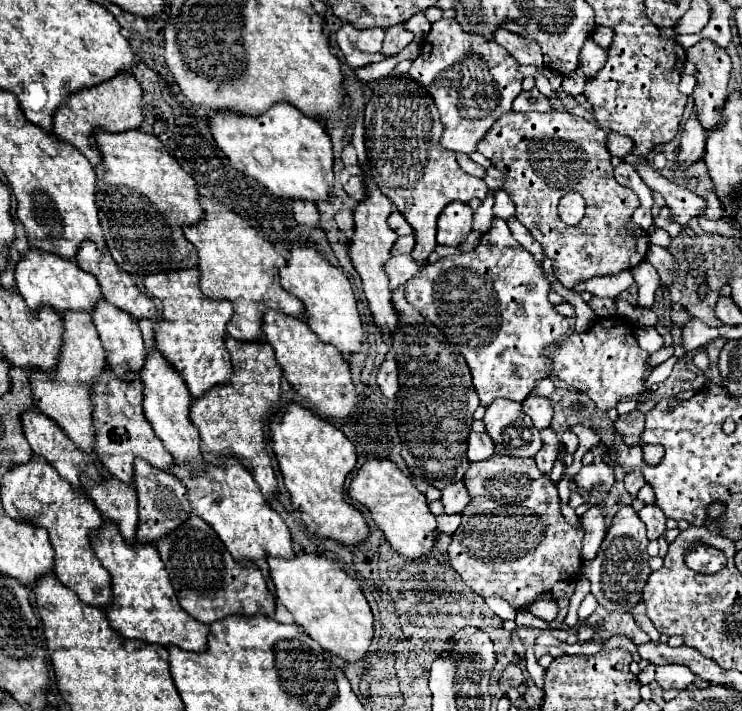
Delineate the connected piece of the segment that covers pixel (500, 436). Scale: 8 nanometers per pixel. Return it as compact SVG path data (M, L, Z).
M496 399L484 415L486 433L494 441L494 453L510 457L534 457L540 447L540 431L532 427L528 415L524 415L520 403L508 399Z

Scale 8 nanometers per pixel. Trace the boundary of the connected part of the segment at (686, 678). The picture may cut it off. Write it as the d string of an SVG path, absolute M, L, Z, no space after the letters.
M660 665L656 667L656 683L662 689L686 689L694 683L692 671L684 665Z

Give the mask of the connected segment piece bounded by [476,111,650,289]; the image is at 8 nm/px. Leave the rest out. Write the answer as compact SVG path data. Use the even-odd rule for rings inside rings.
M508 111L506 115L496 119L490 131L476 145L476 151L480 151L486 159L490 159L490 163L498 171L504 173L502 189L510 195L512 203L516 205L514 217L542 245L544 255L552 259L556 279L566 289L574 289L578 283L588 281L592 277L618 275L620 271L634 269L638 263L644 261L650 245L646 231L636 227L636 223L632 223L632 213L636 211L636 193L616 183L612 175L614 167L610 165L608 149L604 149L604 139L606 131L602 131L600 127L578 115L562 111L548 111L548 113ZM570 191L580 193L586 201L586 213L576 227L566 225L558 217L558 201Z

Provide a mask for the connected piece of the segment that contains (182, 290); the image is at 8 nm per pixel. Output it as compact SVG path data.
M178 269L144 277L144 287L164 305L162 321L154 327L156 349L176 367L192 397L202 397L210 387L224 383L230 373L230 355L224 345L226 325L232 317L232 303L210 299L200 291L198 269Z

